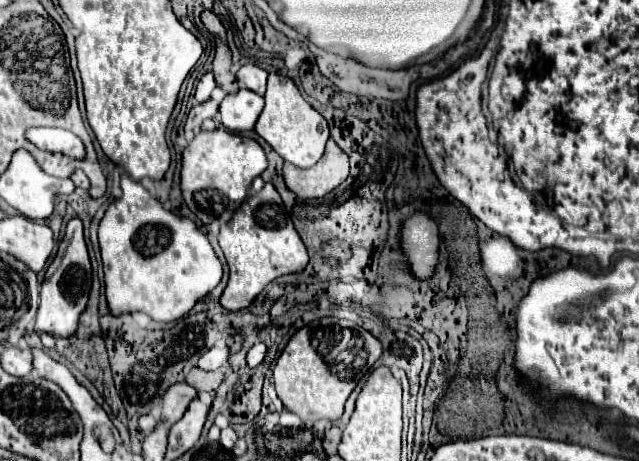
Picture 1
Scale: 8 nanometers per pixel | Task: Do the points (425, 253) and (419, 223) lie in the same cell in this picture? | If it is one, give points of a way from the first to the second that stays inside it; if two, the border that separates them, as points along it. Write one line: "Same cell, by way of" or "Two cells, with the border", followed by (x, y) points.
Same cell, by way of (422, 238)

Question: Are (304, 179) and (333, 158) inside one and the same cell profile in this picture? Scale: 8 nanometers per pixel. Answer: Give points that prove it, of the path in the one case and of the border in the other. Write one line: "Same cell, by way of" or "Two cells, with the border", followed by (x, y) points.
Same cell, by way of (320, 172)

